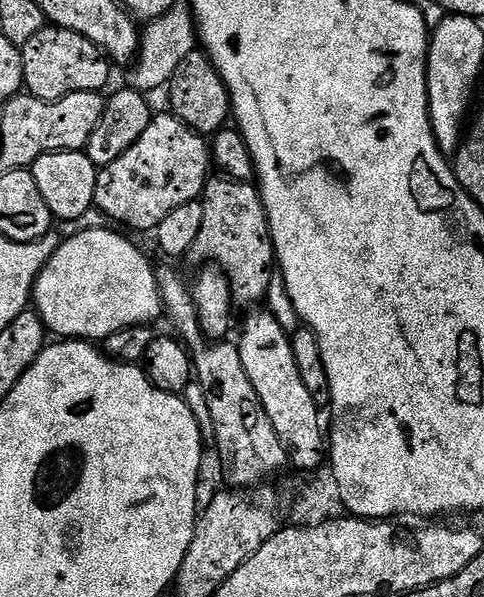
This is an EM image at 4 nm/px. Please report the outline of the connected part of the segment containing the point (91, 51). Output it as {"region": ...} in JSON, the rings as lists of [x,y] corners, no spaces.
{"region":[[[46,25],[39,36],[27,40],[20,51],[25,77],[24,89],[44,102],[58,102],[63,100],[63,96],[71,96],[75,92],[101,92],[109,82],[110,59],[95,44],[91,44],[91,40],[62,26]]]}

